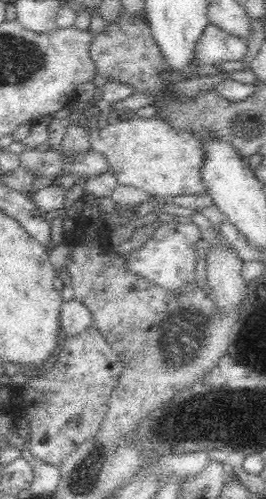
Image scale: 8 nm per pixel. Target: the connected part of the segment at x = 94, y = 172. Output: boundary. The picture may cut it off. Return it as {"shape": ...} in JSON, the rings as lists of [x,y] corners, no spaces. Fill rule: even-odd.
{"shape":[[[27,147],[19,153],[19,167],[31,171],[35,179],[39,177],[53,177],[61,167],[71,171],[71,175],[81,177],[101,177],[109,173],[109,161],[103,153],[87,151],[83,155],[77,155],[69,165],[63,165],[63,159],[57,155],[55,149],[39,151],[37,147]]]}

